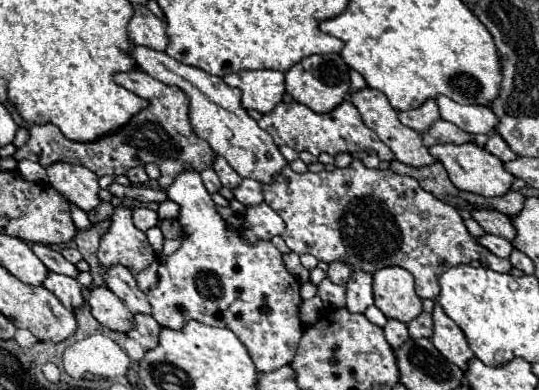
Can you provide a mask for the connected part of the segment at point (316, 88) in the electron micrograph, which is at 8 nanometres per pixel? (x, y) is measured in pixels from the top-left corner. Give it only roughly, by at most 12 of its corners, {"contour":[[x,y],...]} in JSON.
{"contour":[[310,55],[286,71],[286,91],[316,113],[350,93],[340,55]]}

